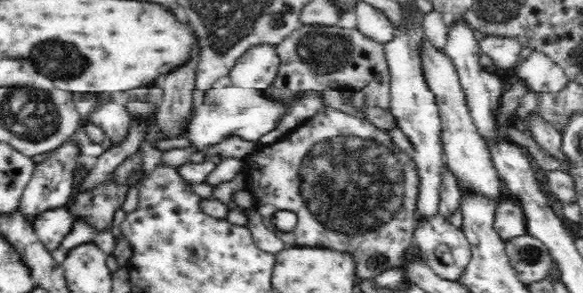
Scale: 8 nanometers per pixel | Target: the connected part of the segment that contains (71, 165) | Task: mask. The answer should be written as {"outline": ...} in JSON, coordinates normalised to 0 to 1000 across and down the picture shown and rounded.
{"outline":[[[115,481],[93,515],[84,536],[63,556],[53,601],[51,621],[45,631],[31,706],[31,724],[51,761],[75,720],[94,713],[98,703],[115,703],[122,693],[129,662],[129,631],[123,621],[132,570],[132,529],[137,509],[125,481]]]}

